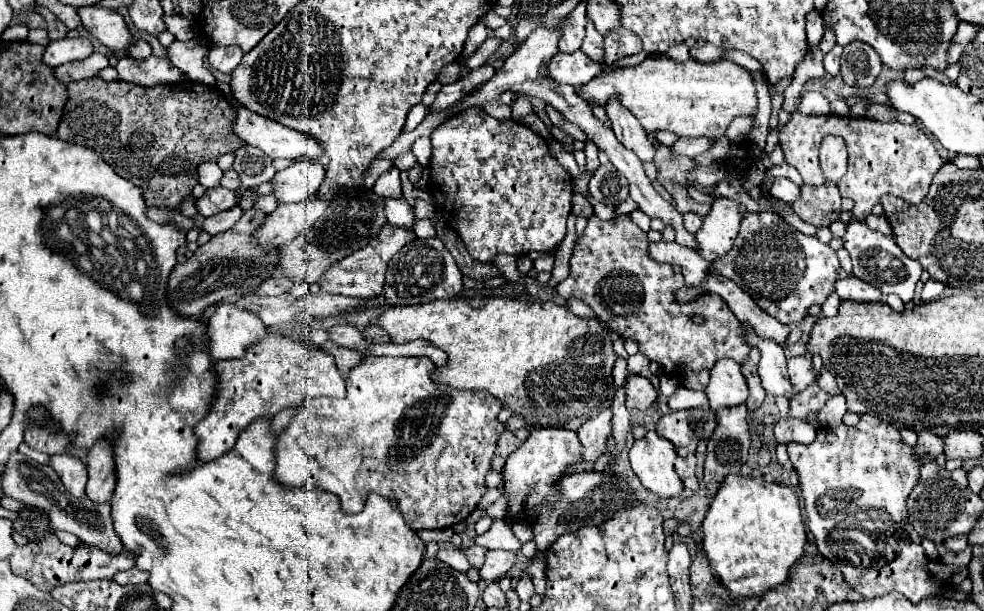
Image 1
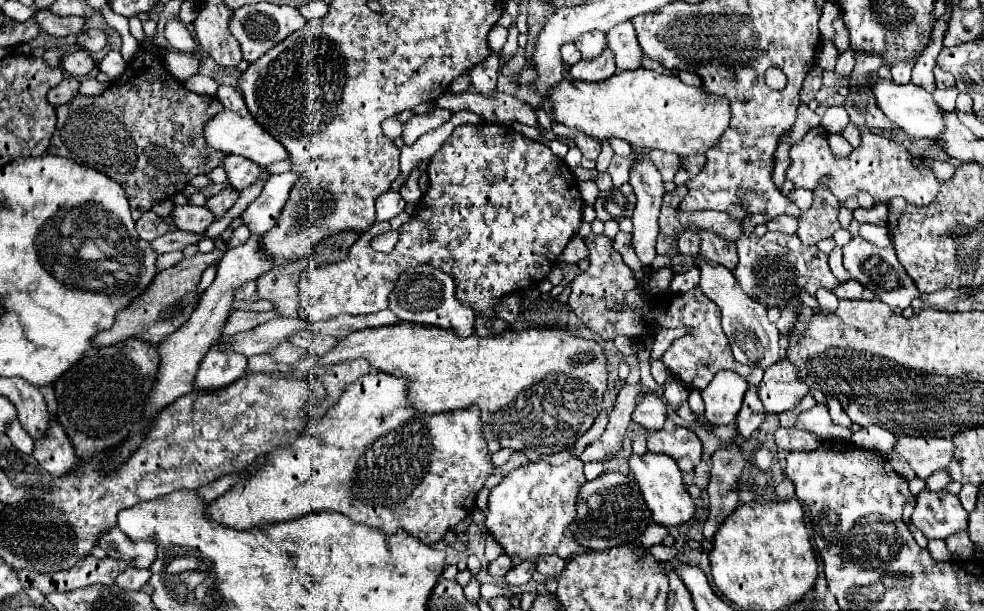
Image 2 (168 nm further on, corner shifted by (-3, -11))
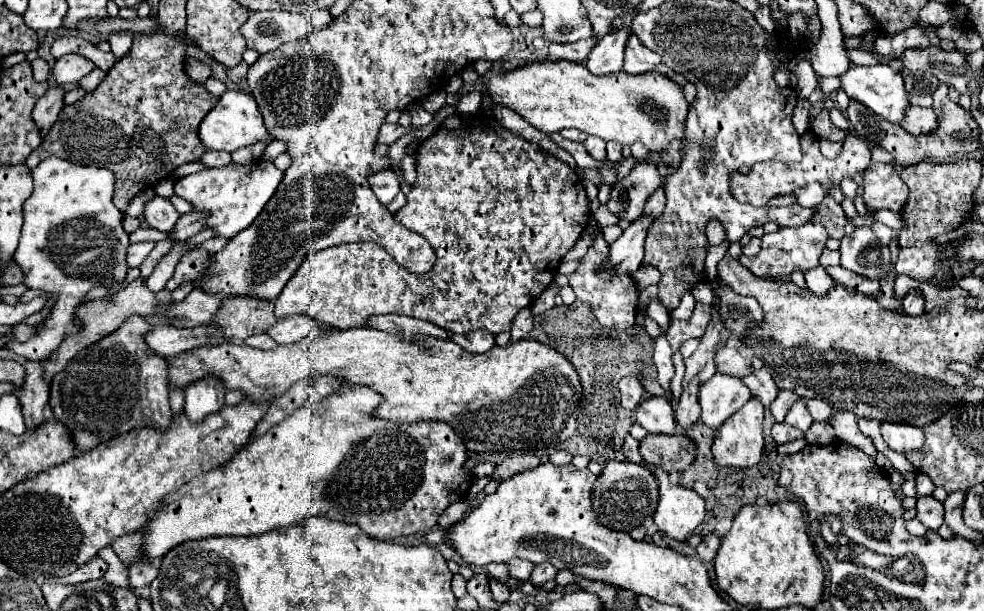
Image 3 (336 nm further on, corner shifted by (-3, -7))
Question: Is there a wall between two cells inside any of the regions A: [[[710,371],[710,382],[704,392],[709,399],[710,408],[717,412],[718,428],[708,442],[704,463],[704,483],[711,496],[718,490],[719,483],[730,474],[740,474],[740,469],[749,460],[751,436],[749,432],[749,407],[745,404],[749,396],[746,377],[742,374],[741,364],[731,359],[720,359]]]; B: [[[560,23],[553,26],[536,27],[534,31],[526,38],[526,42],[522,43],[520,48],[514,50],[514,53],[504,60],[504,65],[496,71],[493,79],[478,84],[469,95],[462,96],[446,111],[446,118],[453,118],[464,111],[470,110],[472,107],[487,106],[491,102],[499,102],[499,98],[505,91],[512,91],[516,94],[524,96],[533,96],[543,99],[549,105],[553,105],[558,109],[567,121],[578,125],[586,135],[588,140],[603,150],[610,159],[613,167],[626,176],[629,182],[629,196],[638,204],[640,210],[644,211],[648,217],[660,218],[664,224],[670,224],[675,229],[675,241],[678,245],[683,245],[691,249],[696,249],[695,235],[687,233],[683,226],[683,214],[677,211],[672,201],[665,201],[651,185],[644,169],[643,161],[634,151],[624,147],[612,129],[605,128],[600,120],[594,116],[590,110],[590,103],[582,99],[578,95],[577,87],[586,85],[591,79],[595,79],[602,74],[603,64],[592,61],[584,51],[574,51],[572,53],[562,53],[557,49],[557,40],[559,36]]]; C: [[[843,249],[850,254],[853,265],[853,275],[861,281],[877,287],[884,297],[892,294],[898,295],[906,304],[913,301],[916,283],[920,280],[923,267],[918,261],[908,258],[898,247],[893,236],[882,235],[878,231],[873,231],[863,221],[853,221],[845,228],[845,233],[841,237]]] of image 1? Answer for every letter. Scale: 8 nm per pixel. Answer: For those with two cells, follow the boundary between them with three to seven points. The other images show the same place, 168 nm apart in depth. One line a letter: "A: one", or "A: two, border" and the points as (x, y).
A: two, border (744, 404), (736, 404), (717, 412)
B: two, border (558, 52), (546, 62), (546, 75), (553, 82), (559, 84), (567, 83), (576, 88)
C: one

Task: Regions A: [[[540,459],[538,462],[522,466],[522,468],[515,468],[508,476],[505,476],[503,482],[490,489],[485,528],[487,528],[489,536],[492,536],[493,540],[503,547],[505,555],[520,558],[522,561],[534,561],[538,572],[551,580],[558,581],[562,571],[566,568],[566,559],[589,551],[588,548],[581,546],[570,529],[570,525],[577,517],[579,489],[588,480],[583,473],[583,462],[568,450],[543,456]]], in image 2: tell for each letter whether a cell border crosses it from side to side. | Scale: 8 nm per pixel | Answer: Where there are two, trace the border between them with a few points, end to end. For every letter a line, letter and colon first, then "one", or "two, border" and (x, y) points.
A: two, border (534, 560), (539, 555), (552, 554), (558, 555), (565, 560)

